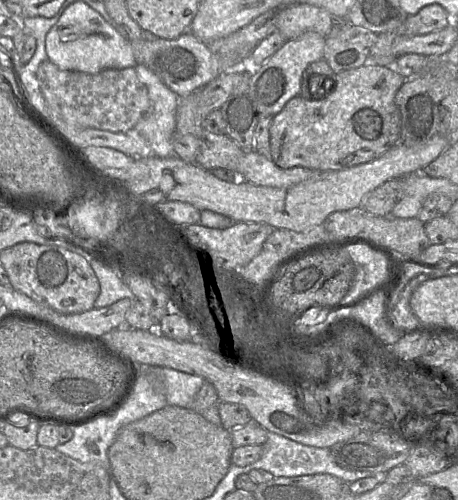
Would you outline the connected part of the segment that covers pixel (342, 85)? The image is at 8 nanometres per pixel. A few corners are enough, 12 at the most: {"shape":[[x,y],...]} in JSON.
{"shape":[[393,66],[336,75],[272,117],[280,168],[340,170],[399,143]]}

